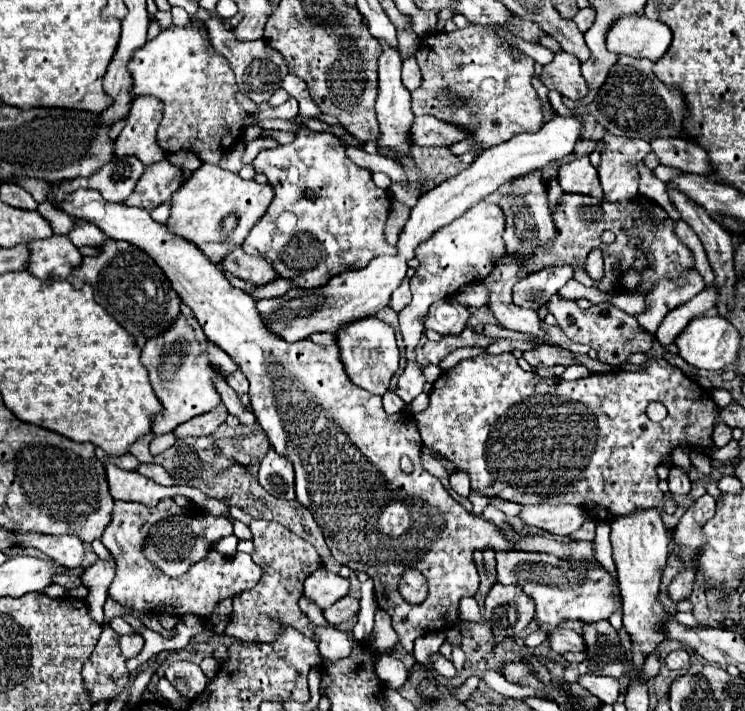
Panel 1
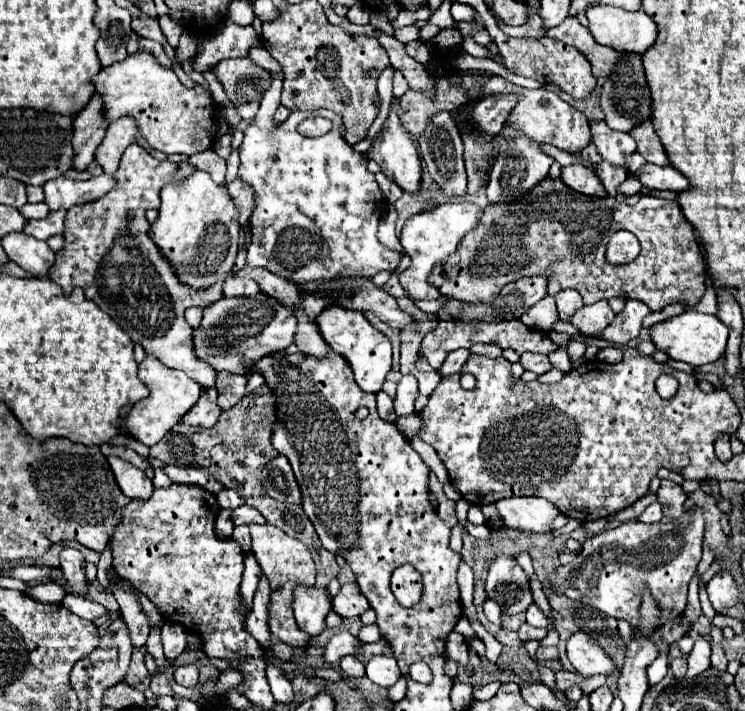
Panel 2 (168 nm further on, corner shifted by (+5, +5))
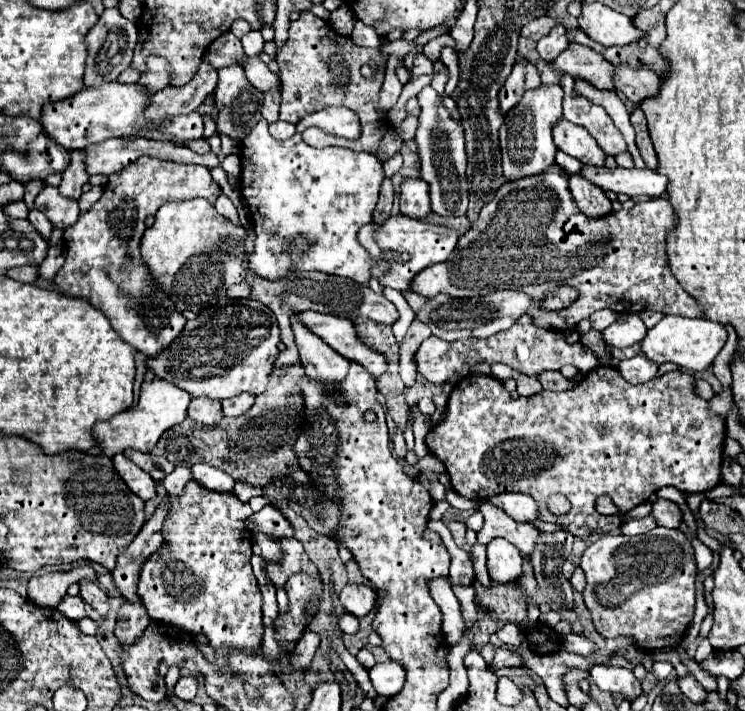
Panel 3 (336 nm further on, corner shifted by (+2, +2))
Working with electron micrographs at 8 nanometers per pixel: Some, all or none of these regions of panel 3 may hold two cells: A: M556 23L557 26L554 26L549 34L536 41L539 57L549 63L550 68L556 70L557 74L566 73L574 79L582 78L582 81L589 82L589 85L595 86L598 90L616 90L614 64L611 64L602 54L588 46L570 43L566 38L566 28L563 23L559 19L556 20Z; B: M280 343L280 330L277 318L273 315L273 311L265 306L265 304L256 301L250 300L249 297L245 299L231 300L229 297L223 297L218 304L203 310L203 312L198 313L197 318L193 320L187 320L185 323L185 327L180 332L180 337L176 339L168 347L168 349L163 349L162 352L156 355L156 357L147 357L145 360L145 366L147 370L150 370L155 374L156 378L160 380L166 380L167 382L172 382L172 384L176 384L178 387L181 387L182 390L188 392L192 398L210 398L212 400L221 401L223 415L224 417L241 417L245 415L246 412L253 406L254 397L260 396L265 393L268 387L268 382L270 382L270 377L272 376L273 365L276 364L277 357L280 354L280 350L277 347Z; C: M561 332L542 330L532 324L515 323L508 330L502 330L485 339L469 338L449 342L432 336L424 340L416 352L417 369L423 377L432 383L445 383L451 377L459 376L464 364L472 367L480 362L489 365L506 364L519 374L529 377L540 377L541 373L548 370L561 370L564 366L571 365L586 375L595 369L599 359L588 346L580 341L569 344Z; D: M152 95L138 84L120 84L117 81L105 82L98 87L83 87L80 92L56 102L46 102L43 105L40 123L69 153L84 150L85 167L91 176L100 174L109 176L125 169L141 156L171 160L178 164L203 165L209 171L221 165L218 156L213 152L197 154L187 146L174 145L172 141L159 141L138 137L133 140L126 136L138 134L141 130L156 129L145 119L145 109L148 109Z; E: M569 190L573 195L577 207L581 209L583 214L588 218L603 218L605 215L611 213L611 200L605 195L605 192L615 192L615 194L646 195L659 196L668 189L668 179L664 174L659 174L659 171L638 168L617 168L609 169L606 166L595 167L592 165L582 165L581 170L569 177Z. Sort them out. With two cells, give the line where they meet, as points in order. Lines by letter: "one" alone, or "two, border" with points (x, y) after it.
A: two, border (570, 45), (558, 54), (549, 64)
B: two, border (254, 396), (251, 393), (241, 392), (221, 401)
C: one
D: two, border (124, 137), (108, 137), (102, 141), (88, 144), (84, 149)
E: two, border (575, 173), (588, 179), (604, 192)

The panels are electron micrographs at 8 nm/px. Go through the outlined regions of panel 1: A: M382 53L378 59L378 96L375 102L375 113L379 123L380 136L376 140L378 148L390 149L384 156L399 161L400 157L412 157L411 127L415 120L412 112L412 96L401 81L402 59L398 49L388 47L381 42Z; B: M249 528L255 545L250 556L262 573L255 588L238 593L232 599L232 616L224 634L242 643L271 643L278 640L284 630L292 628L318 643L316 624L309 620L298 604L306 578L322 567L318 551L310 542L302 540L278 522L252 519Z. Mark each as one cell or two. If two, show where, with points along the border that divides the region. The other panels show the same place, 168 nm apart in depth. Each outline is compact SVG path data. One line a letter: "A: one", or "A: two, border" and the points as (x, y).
A: one
B: one

